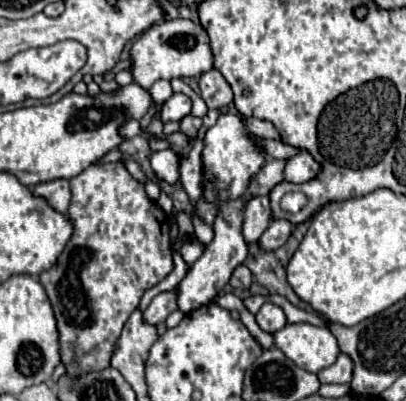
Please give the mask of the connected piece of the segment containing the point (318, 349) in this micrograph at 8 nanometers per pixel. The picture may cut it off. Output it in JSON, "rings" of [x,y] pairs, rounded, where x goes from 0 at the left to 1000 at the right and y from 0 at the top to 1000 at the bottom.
{"rings":[[[764,805],[695,815],[675,830],[675,860],[739,920],[764,930],[813,915],[837,885],[828,840],[803,815],[773,815]]]}

